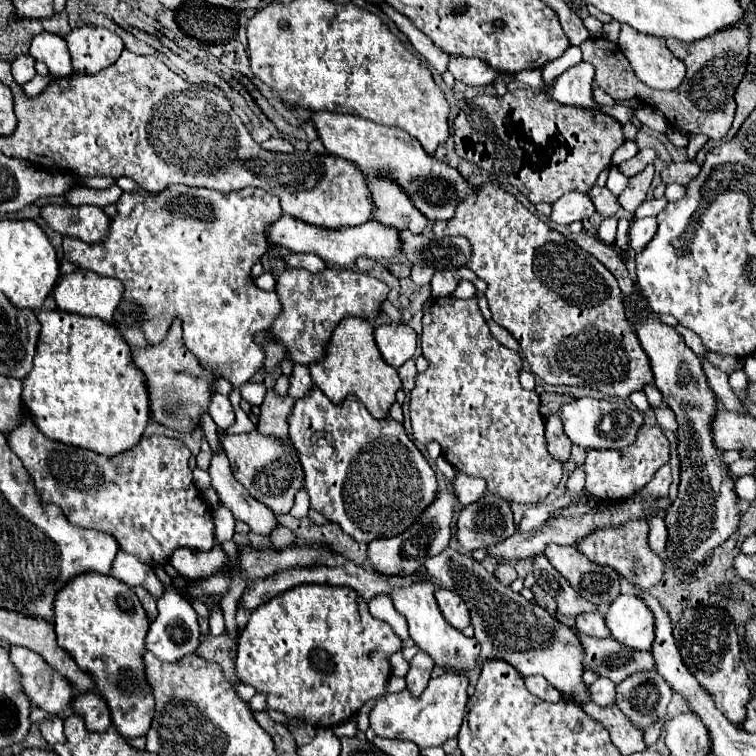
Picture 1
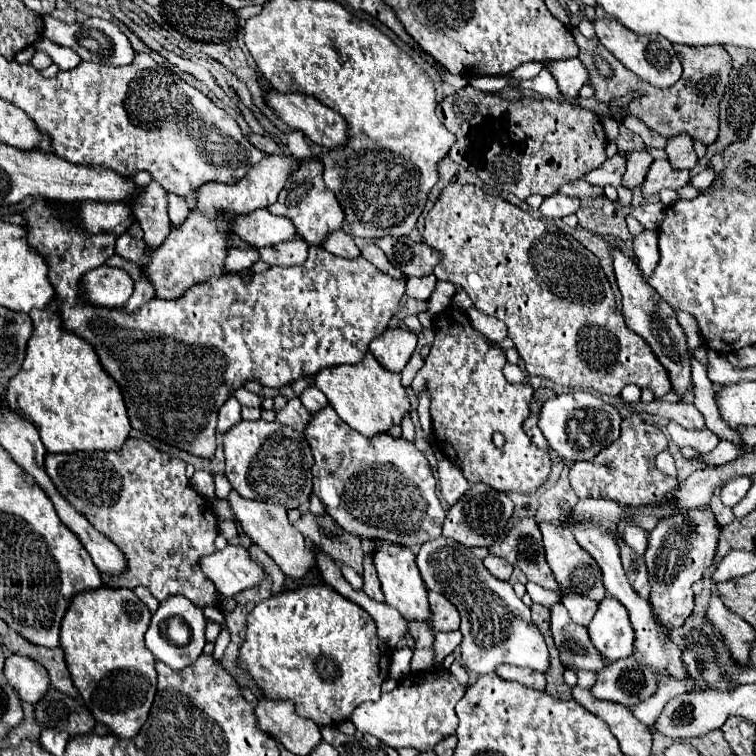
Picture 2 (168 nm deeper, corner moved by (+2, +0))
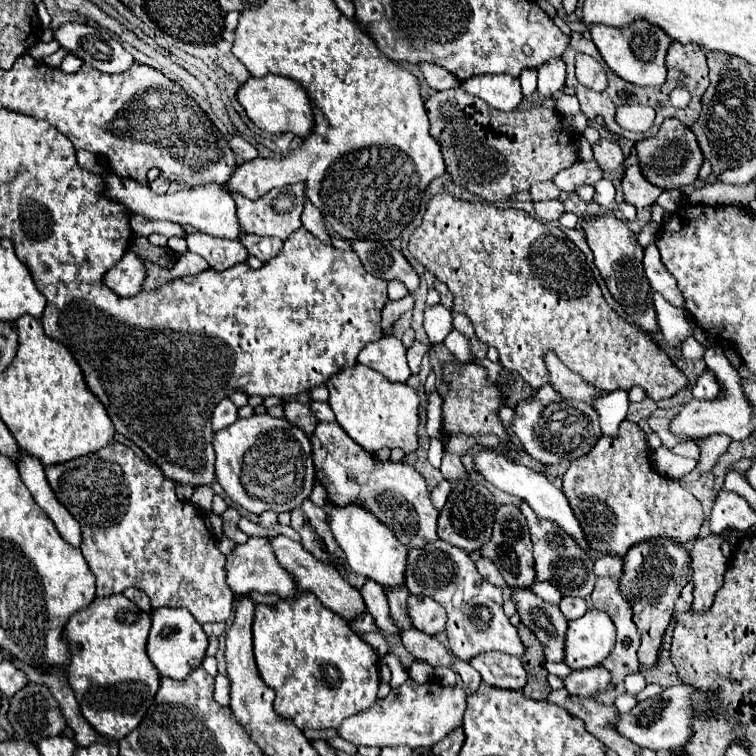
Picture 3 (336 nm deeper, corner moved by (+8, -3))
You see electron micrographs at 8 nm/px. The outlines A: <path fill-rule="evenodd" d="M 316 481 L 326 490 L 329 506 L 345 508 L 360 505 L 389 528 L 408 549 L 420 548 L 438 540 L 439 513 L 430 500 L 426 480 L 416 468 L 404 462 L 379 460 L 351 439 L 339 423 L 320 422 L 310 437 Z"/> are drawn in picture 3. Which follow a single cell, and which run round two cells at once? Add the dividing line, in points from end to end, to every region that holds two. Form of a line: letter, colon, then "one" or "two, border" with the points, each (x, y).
A: one

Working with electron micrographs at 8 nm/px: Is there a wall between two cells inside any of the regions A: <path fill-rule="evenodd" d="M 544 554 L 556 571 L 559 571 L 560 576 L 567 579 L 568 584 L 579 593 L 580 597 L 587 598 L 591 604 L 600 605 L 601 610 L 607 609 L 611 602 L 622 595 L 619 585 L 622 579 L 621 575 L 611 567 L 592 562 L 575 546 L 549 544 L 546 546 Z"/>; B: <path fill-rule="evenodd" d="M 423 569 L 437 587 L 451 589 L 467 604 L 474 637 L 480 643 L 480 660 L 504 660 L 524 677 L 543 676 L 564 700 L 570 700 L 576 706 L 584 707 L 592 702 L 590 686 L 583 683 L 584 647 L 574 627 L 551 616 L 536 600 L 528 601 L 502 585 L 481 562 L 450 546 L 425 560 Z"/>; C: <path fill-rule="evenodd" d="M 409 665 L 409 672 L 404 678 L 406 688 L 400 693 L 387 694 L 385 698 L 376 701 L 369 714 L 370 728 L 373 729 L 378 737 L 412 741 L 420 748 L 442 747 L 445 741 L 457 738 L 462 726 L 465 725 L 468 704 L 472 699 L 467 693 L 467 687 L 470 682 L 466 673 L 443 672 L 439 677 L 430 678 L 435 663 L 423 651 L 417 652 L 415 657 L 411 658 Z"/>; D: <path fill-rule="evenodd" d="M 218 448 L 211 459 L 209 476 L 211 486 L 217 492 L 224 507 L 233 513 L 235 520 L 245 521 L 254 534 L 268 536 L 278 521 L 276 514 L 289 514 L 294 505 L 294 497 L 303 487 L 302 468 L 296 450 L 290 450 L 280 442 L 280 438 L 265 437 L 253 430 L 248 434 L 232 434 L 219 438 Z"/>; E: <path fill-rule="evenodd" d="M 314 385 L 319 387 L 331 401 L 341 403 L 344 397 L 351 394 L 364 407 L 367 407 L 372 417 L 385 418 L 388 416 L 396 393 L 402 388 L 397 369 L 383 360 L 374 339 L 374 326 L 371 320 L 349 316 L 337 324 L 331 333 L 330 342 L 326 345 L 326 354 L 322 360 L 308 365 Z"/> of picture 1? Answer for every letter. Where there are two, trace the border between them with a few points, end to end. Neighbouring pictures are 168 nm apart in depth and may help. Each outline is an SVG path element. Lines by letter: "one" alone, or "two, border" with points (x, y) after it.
A: one
B: one
C: two, border (430, 678), (422, 693), (417, 697), (414, 697), (406, 687)
D: two, border (221, 438), (221, 446), (234, 478), (252, 496), (275, 514)
E: one

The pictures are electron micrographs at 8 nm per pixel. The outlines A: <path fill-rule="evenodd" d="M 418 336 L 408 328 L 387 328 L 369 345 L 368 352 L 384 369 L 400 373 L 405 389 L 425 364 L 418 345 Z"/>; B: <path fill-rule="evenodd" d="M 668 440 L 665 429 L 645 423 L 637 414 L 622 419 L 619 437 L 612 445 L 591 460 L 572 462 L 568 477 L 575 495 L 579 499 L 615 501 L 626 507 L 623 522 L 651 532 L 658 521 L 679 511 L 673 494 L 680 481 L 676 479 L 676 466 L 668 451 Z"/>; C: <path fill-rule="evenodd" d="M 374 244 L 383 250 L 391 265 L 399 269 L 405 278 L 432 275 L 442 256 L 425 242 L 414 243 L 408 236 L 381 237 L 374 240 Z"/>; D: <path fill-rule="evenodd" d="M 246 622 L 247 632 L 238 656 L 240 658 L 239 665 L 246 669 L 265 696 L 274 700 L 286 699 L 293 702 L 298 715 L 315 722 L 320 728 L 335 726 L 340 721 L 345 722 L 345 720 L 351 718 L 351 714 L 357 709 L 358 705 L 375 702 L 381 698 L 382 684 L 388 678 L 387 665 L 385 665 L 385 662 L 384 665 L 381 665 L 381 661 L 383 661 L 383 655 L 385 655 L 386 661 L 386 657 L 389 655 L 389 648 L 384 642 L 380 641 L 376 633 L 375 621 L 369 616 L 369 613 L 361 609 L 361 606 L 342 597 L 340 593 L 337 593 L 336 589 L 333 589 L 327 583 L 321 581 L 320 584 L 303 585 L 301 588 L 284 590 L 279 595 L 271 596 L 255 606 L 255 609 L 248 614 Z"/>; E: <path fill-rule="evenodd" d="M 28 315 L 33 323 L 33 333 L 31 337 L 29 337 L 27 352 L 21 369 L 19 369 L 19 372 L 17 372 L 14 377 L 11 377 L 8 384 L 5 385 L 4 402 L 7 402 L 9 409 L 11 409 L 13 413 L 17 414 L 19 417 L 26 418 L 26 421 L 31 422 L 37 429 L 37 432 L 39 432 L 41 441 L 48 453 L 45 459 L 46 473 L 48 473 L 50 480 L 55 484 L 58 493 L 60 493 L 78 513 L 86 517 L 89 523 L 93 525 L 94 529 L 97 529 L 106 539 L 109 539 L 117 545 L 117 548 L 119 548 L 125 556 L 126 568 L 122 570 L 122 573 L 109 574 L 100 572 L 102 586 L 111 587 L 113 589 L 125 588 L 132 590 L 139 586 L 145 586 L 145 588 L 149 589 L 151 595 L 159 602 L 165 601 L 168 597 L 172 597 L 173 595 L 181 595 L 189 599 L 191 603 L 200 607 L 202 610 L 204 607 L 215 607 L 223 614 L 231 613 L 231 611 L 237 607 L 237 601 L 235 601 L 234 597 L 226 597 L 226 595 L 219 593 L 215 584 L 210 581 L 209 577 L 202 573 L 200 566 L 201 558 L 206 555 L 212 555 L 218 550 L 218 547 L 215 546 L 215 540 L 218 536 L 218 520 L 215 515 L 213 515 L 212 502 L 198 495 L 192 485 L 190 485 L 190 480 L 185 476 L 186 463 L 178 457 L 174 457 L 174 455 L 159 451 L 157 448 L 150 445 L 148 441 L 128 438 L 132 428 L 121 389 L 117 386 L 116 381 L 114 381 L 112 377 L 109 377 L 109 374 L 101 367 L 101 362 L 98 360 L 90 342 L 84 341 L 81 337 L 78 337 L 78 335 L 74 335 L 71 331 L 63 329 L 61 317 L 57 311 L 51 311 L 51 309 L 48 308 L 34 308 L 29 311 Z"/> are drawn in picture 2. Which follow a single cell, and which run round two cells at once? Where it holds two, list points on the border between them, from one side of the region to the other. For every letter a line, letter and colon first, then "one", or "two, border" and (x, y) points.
A: two, border (416, 347), (400, 371), (400, 374)
B: two, border (667, 450), (661, 450), (656, 455), (655, 465), (662, 472), (675, 478)
C: one
D: one
E: two, border (128, 438), (116, 450), (100, 449), (48, 454)

